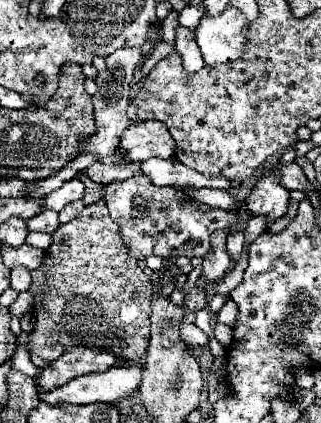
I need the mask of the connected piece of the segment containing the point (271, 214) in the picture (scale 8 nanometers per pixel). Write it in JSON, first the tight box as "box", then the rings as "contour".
{"box":[245,167,289,227],"contour":[[[279,167],[267,169],[251,189],[249,197],[245,199],[245,207],[249,215],[265,215],[267,227],[277,219],[283,217],[289,205],[289,191],[281,185],[283,173]]]}

